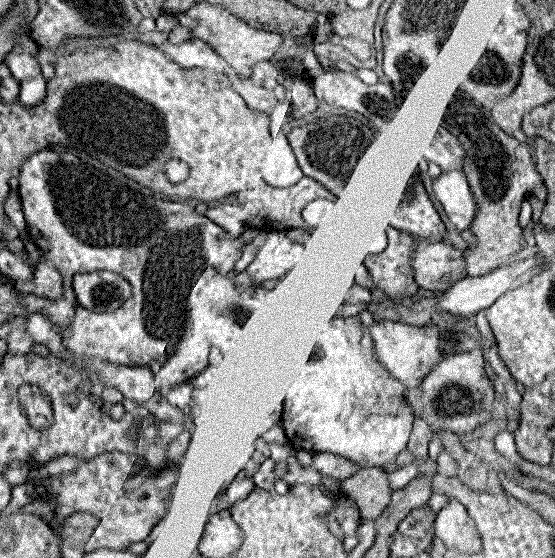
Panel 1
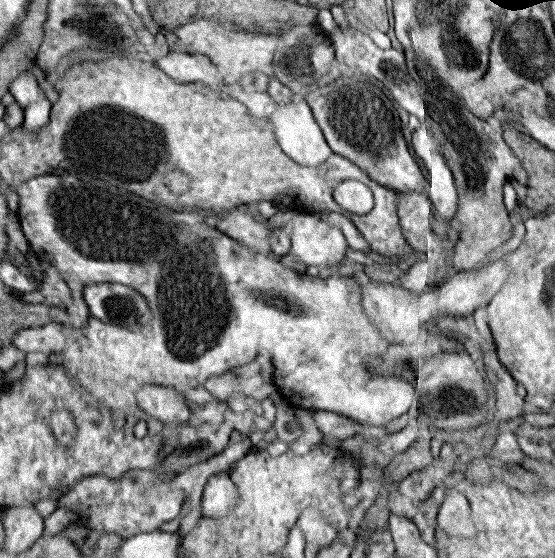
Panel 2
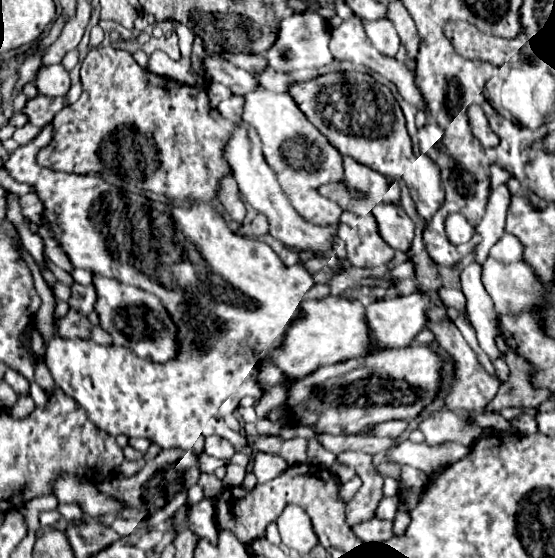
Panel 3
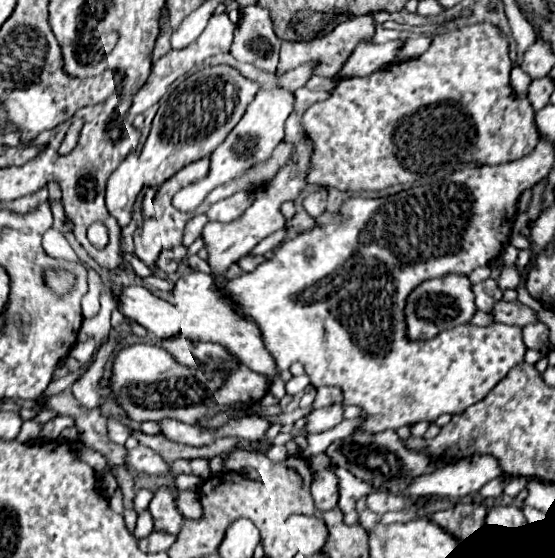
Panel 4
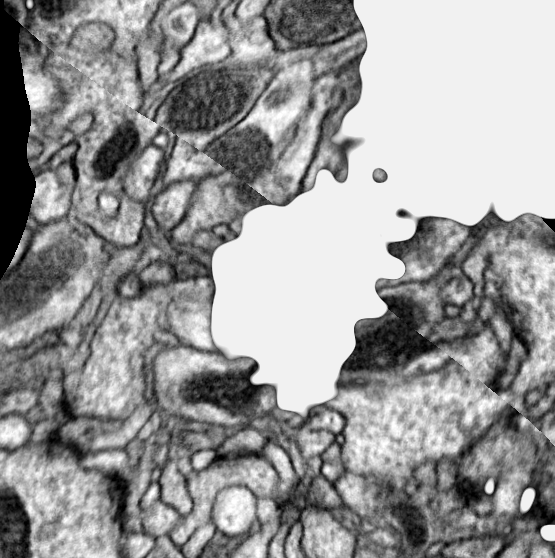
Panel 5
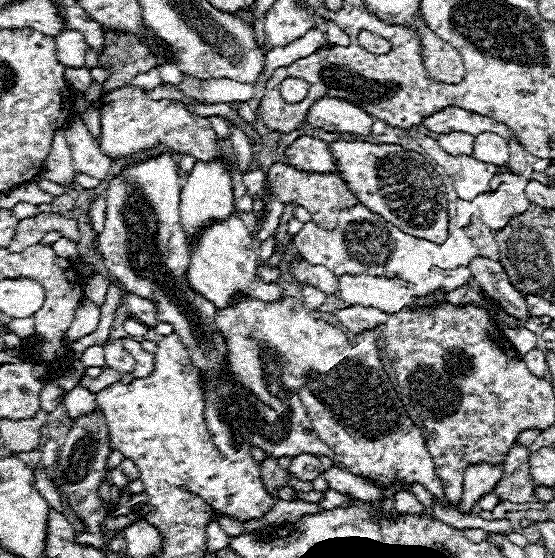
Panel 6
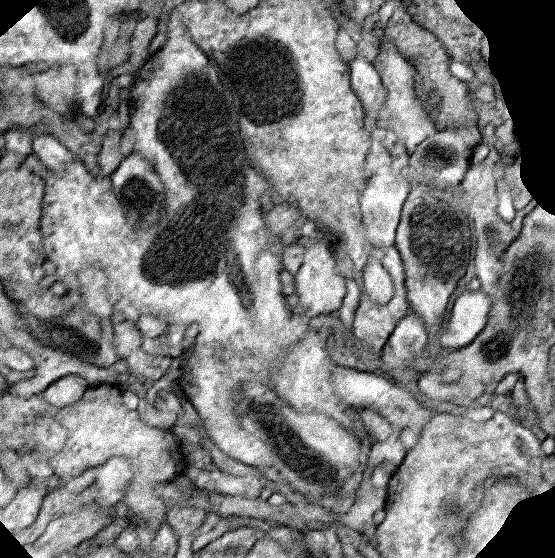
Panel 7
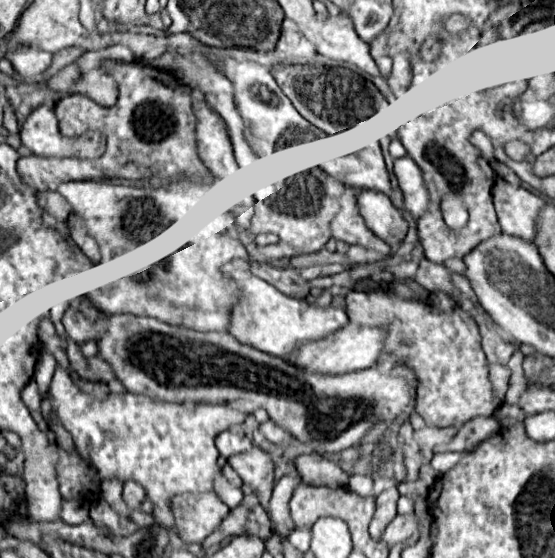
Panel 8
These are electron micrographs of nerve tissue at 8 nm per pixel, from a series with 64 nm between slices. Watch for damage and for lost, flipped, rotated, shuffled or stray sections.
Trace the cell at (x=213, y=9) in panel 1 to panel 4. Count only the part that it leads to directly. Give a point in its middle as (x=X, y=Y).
(x=328, y=53)

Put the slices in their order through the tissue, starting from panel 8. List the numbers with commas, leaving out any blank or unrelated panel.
8, 5, 6, 3, 4, 7, 2, 1

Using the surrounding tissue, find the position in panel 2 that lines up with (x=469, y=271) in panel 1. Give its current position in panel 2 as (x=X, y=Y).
(x=463, y=264)

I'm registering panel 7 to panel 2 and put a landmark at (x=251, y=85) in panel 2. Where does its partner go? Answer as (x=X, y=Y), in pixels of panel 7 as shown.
(x=390, y=143)

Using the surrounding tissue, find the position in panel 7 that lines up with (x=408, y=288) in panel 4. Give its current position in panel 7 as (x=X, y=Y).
(x=175, y=206)

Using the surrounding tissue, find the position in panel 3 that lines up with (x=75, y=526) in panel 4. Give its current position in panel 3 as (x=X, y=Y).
(x=462, y=520)

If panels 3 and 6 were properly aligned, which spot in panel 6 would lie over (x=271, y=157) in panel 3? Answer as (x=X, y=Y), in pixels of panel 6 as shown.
(x=375, y=269)

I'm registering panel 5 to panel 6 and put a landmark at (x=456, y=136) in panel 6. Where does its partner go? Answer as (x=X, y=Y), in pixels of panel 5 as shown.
(x=163, y=51)

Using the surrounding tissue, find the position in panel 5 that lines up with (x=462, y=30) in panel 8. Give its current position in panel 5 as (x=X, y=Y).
(x=86, y=39)

